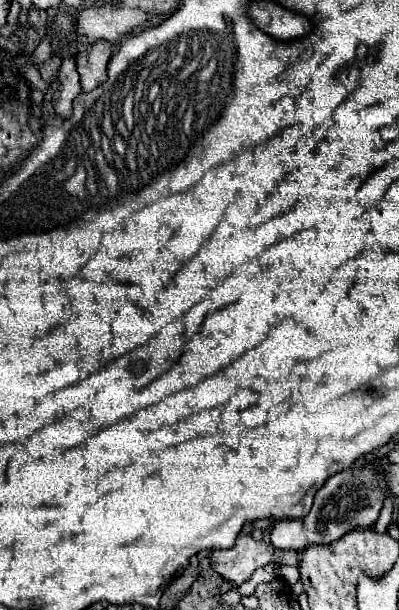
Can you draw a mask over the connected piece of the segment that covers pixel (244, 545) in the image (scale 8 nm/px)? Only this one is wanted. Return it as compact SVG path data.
M240 533L236 545L230 549L214 549L208 553L210 567L228 579L234 585L242 585L250 579L252 571L264 567L266 563L280 563L280 565L298 565L300 557L296 551L290 555L280 555L270 543L256 541L250 533Z

